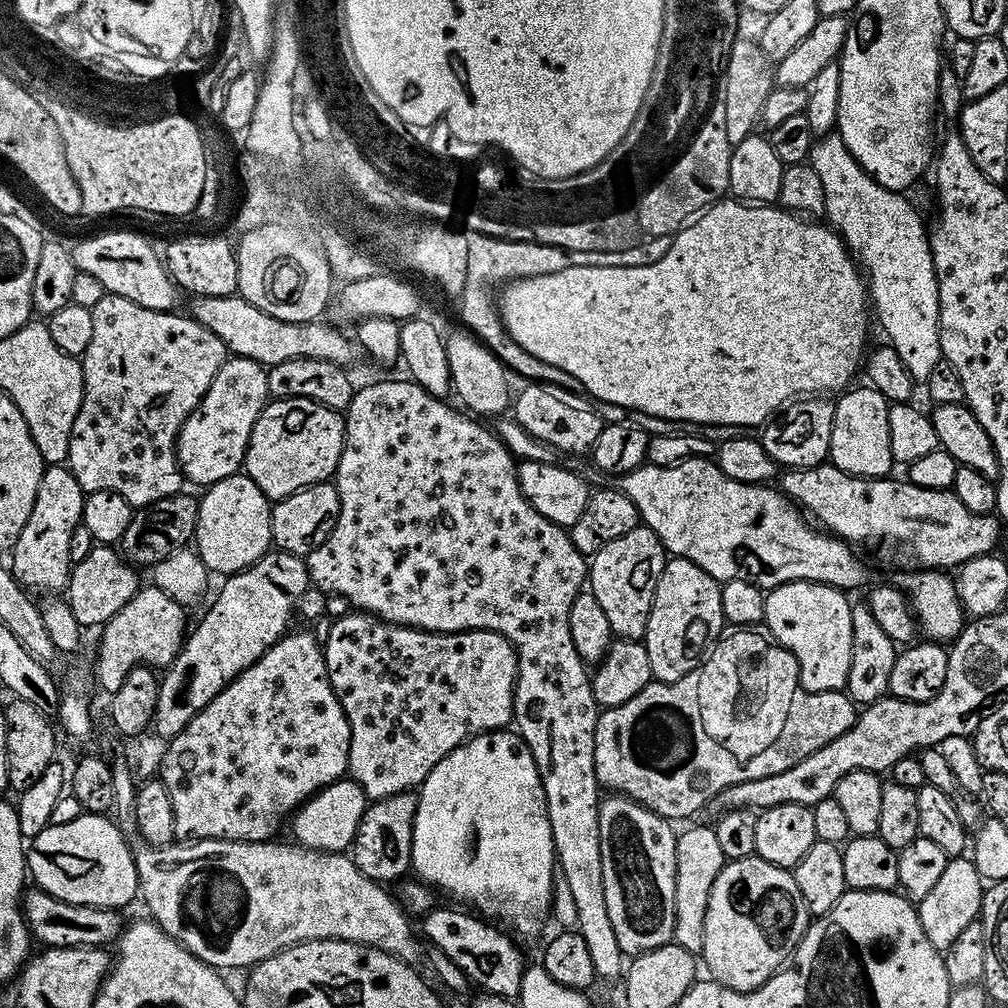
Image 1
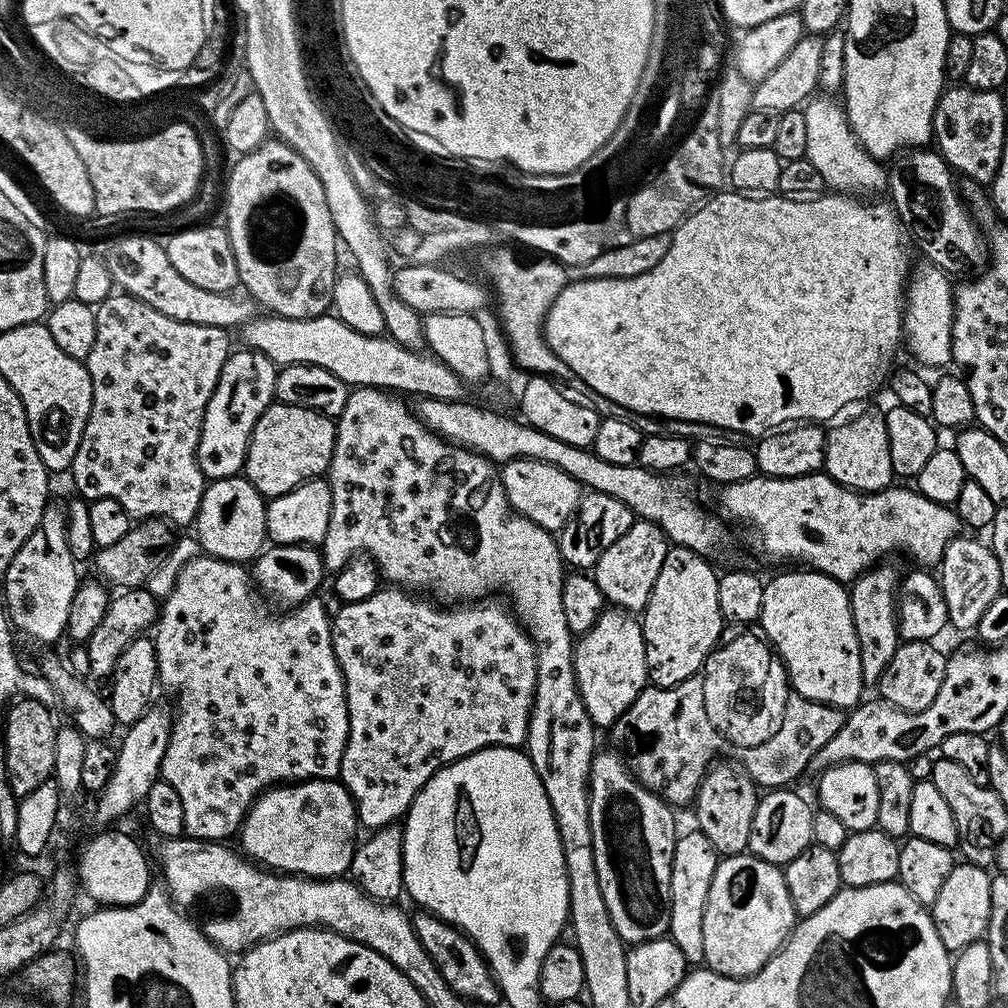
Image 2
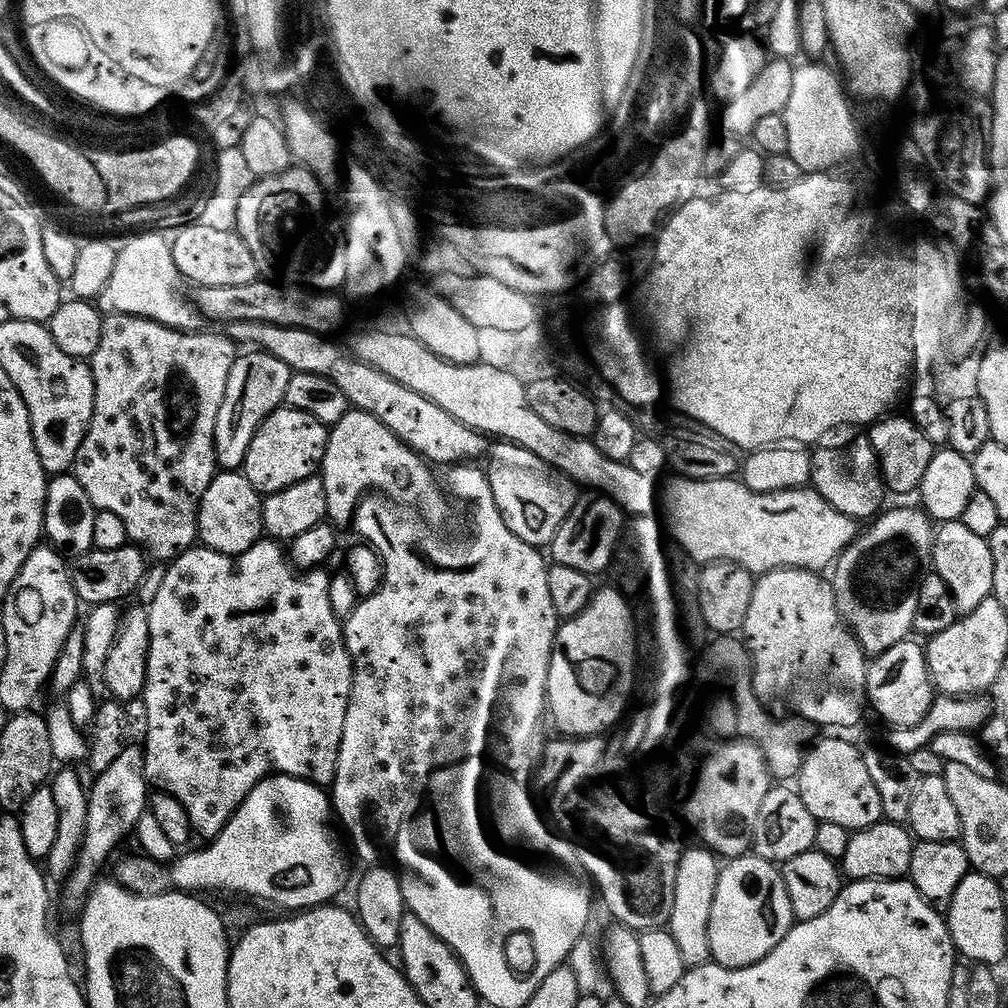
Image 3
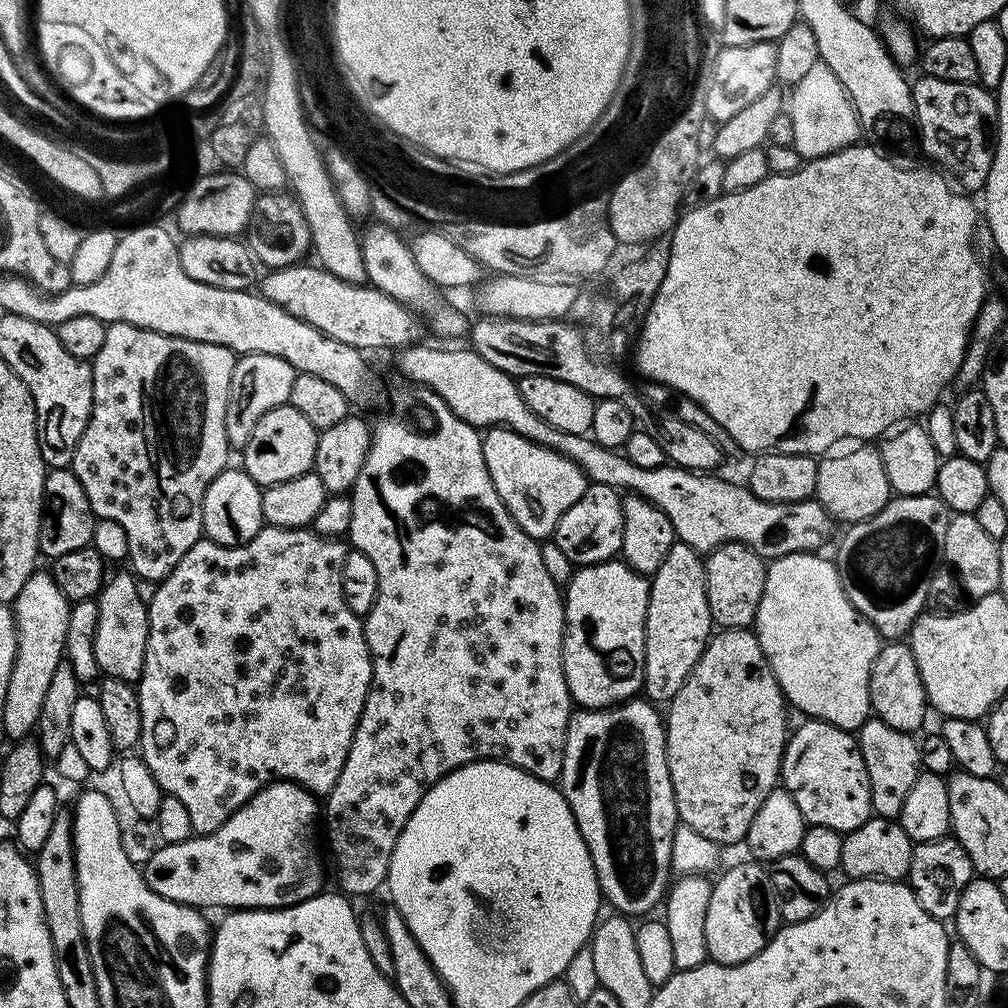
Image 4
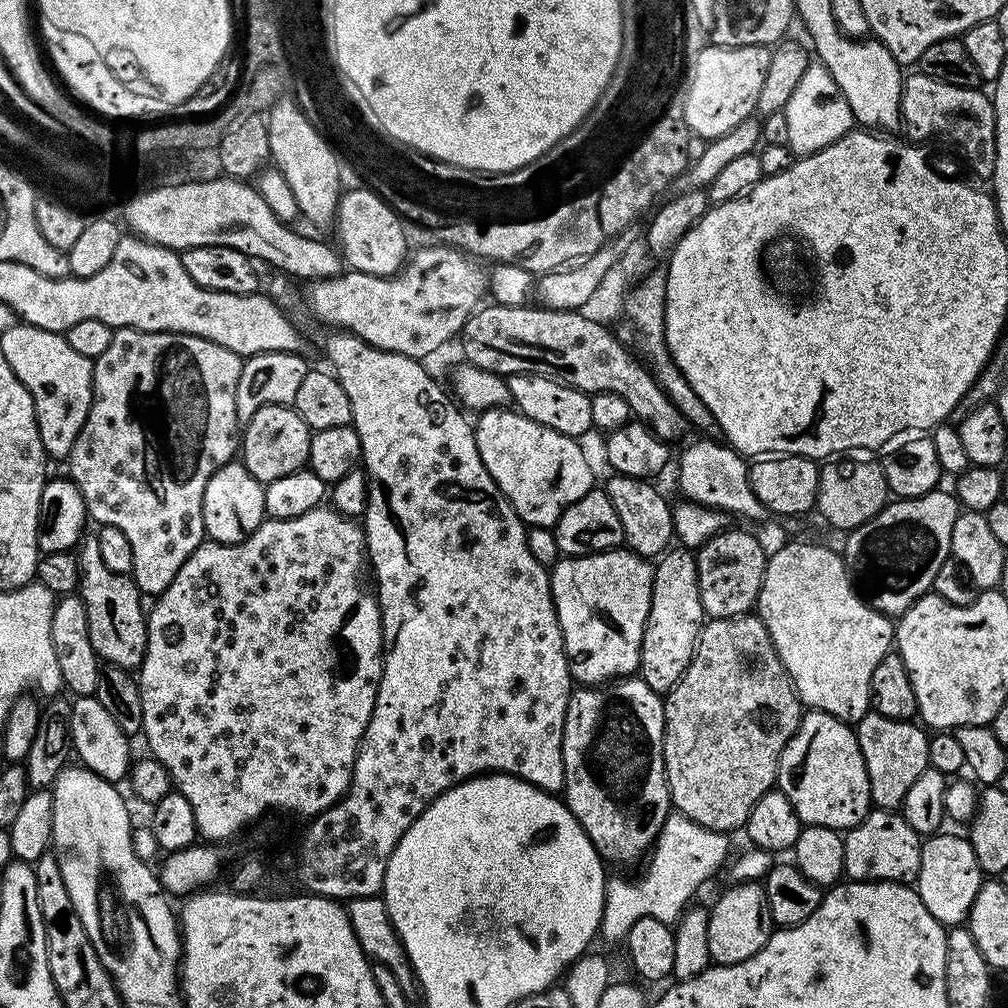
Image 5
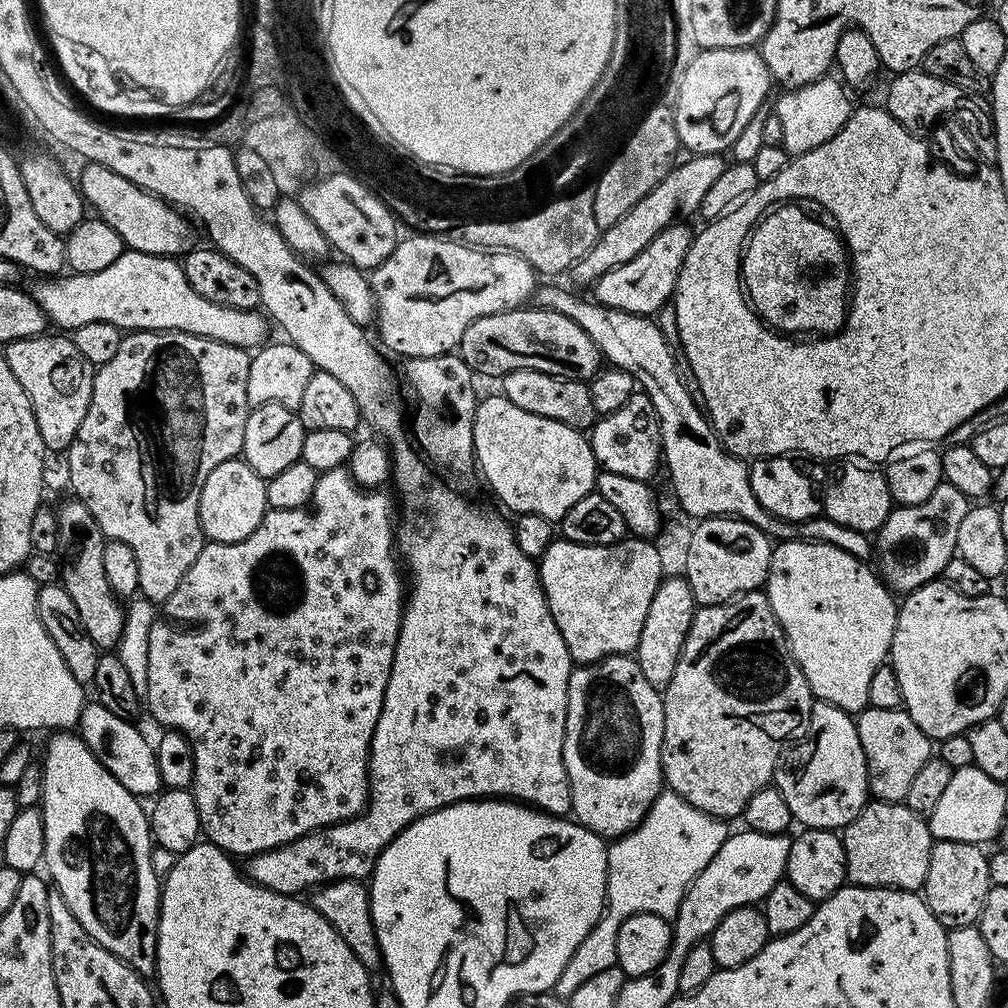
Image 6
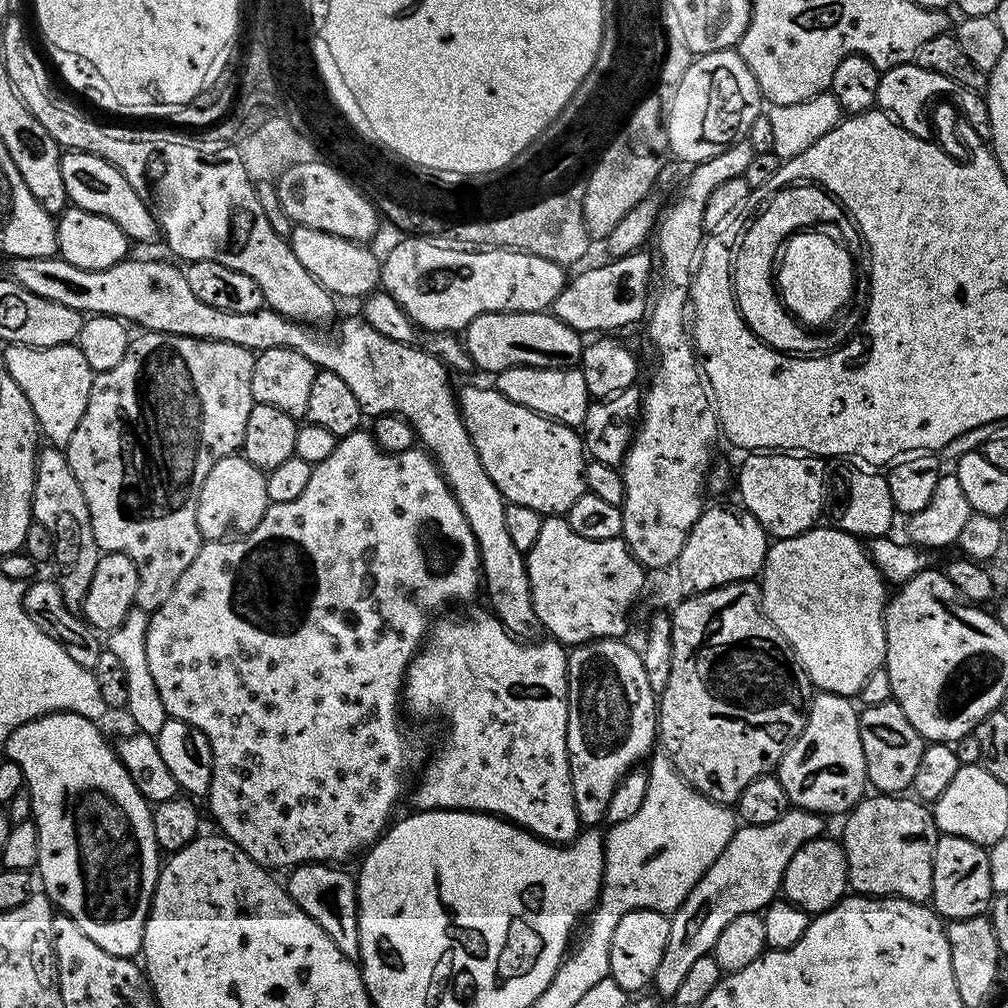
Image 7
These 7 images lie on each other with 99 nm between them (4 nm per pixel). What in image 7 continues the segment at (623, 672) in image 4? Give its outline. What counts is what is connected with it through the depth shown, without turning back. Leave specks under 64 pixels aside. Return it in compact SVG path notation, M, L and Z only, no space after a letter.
M563 515L544 516L542 522L542 531L538 534L538 542L534 542L532 549L526 554L528 561L528 577L530 578L530 586L532 587L533 601L542 609L542 624L545 629L549 628L551 635L559 640L565 646L575 646L584 644L588 640L601 640L607 636L620 638L625 635L624 631L628 628L628 611L636 604L636 599L640 596L640 591L646 588L646 569L643 564L637 562L632 556L632 551L628 549L628 545L623 539L607 540L606 542L593 542L590 538L578 538L578 534L574 534L574 530L570 530L567 519Z

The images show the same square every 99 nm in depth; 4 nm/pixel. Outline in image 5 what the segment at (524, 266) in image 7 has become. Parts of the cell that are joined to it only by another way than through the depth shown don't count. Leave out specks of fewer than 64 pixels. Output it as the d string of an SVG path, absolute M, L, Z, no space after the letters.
M455 247L451 248L420 248L409 255L405 265L394 276L375 276L374 274L366 274L365 272L354 272L351 270L341 271L339 276L330 278L329 280L313 280L303 289L302 296L312 307L312 312L324 324L333 324L331 327L336 330L343 330L352 333L352 335L362 338L368 344L373 344L376 348L382 350L390 350L398 354L406 354L407 356L415 356L417 358L425 358L431 352L436 352L448 339L459 337L460 333L464 331L464 324L472 317L472 313L481 307L482 301L486 293L489 291L489 277L483 272L480 273L474 265L473 261L469 259L464 252L457 250Z

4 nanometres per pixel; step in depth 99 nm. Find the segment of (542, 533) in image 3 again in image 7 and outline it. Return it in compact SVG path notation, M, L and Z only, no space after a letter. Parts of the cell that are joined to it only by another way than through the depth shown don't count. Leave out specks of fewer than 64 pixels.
M495 387L460 388L460 413L466 430L486 466L486 474L498 486L505 501L530 506L544 516L566 514L586 490L584 470L586 449L581 433L574 428L548 420L518 402L510 402Z

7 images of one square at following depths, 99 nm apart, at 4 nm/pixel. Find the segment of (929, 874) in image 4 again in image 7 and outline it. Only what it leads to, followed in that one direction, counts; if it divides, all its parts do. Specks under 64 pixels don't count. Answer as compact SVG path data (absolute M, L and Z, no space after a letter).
M937 835L932 863L932 898L930 901L937 916L951 922L985 915L994 899L992 888L994 888L994 882L990 878L990 858L987 847L976 845L970 838Z

